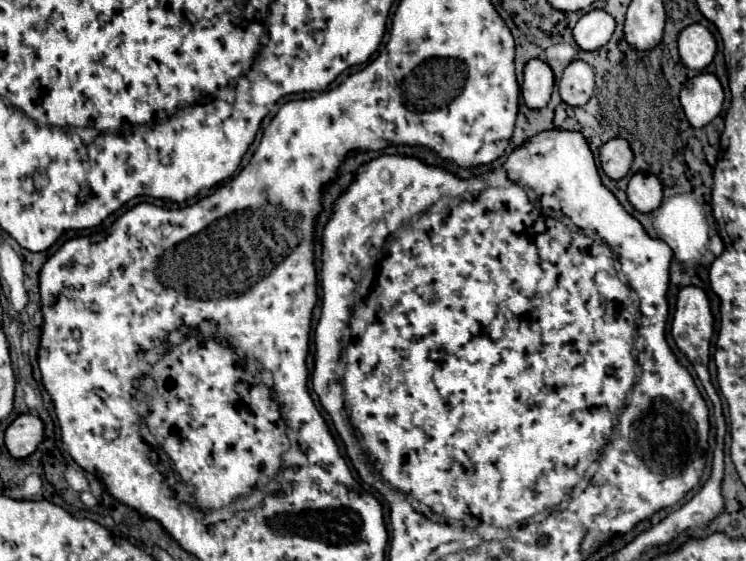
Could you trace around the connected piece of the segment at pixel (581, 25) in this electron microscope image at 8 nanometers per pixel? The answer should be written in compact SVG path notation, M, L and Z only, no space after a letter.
M604 10L586 12L574 26L574 40L582 50L594 52L610 40L614 26L616 26L614 18L608 12Z

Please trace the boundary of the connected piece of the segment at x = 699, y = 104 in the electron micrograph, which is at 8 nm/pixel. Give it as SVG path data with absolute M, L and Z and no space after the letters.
M698 74L690 78L680 90L680 104L694 128L702 128L712 122L724 104L722 84L714 74Z

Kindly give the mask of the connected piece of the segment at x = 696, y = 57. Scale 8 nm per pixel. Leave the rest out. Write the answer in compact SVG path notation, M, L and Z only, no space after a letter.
M692 24L680 32L678 50L690 70L704 70L716 54L716 40L708 28Z

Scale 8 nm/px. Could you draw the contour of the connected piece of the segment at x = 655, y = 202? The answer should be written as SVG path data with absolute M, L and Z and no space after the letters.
M634 174L628 182L628 200L630 204L642 212L648 214L660 206L662 200L662 184L652 174Z

